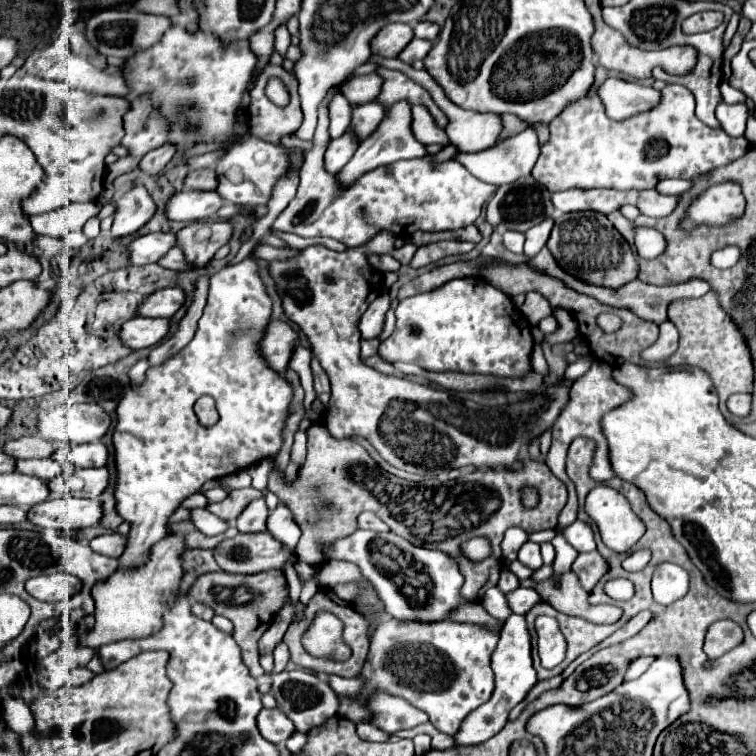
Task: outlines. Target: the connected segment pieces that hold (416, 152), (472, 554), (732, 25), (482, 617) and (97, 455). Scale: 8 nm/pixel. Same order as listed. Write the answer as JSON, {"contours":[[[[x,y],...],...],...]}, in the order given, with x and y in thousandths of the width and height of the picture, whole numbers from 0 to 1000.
{"contours":[[[[529,135],[529,140],[519,140],[519,146],[513,148],[513,153],[508,156],[508,161],[500,167],[497,177],[484,183],[474,198],[468,201],[466,212],[444,230],[450,246],[466,246],[466,241],[471,241],[479,230],[500,222],[500,220],[508,220],[513,214],[526,214],[526,212],[540,212],[540,209],[561,209],[566,206],[566,198],[561,190],[550,188],[550,183],[545,183],[545,172],[542,172],[542,140],[534,140],[534,135]]],[[[630,709],[630,712],[622,712],[616,717],[608,720],[608,730],[614,738],[619,738],[622,743],[638,743],[640,738],[646,738],[651,733],[651,725],[648,725],[648,714],[640,709]]],[[[972,16],[970,21],[966,25],[966,29],[959,40],[958,48],[956,48],[956,60],[958,60],[958,66],[960,62],[964,60],[967,52],[970,50],[975,37],[976,32],[980,24],[980,19]]],[[[616,796],[616,799],[611,799],[606,807],[598,810],[595,820],[619,823],[619,825],[632,825],[632,828],[646,828],[648,833],[656,831],[656,836],[661,836],[664,828],[667,828],[667,825],[659,825],[656,817],[648,815],[648,812],[638,804],[635,796],[632,796],[632,799],[630,799],[630,796]]],[[[122,585],[122,587],[95,587],[95,590],[77,590],[74,601],[69,603],[77,611],[93,608],[101,611],[101,622],[103,619],[140,619],[143,611],[143,593],[135,585]]]]}

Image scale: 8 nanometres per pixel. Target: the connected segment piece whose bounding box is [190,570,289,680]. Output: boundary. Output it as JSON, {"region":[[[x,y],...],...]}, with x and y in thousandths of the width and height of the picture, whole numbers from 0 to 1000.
{"region":[[[294,754],[278,757],[265,762],[254,780],[251,788],[278,804],[283,804],[286,812],[299,815],[310,825],[310,844],[320,857],[320,870],[323,878],[331,884],[331,892],[341,899],[349,894],[349,886],[341,876],[344,862],[341,862],[341,847],[347,839],[354,833],[357,820],[365,815],[376,800],[377,792],[382,788],[381,770],[373,757],[354,754],[333,761],[306,759]]]}

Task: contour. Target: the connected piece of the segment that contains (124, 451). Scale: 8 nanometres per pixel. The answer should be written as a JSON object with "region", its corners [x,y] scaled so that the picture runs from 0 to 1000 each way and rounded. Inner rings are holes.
{"region":[[[328,336],[320,347],[299,352],[278,368],[275,399],[254,452],[217,484],[198,487],[188,511],[172,511],[167,516],[161,532],[156,534],[156,561],[151,569],[156,619],[153,672],[156,680],[172,690],[169,722],[159,735],[164,749],[183,749],[190,743],[196,722],[206,720],[212,712],[217,712],[217,706],[222,706],[222,685],[241,667],[241,661],[257,653],[270,638],[325,622],[349,606],[362,606],[370,598],[376,585],[373,569],[381,556],[381,537],[389,516],[376,495],[354,484],[344,466],[344,450],[352,442],[349,437],[357,421],[360,394],[354,392],[341,362],[336,336]],[[270,521],[283,526],[291,548],[288,558],[278,566],[267,563],[257,548],[257,534]]]}

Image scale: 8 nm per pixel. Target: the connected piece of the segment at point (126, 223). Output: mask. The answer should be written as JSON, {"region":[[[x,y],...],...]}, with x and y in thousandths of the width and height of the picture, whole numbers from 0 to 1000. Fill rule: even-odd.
{"region":[[[177,243],[159,265],[153,265],[153,283],[148,296],[148,315],[180,310],[206,280],[201,259],[188,243]]]}

